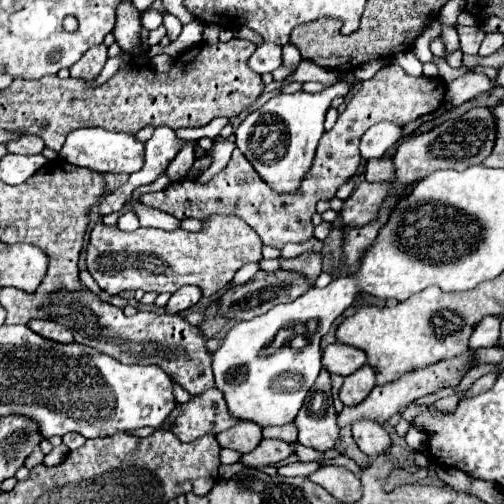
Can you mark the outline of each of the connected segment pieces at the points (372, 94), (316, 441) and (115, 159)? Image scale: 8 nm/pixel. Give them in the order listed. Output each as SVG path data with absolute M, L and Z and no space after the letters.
M395 64L381 68L371 80L365 80L361 84L359 92L347 102L345 112L339 114L335 126L321 136L311 168L301 180L301 186L291 194L275 192L265 180L261 180L261 176L255 172L243 152L233 150L227 168L215 174L209 182L201 184L197 182L197 178L181 178L179 182L171 182L161 192L143 194L141 202L151 208L163 210L179 220L203 220L209 214L235 214L259 234L265 246L279 250L289 242L307 242L313 238L311 216L315 214L315 204L319 200L331 200L337 188L355 174L359 166L359 140L365 130L381 120L395 120L407 124L411 120L417 120L419 116L431 114L441 106L445 90L447 86L441 78L413 78L407 76L403 68Z
M325 368L321 370L317 382L311 388L311 394L317 394L317 392L325 394L325 408L319 414L315 414L311 410L311 400L305 400L305 404L301 406L293 424L299 430L299 436L297 436L299 444L323 452L323 450L333 448L335 440L339 436L337 412L331 402L331 380L329 380L329 372Z
M81 128L67 136L67 142L63 150L59 152L59 158L63 158L69 164L89 168L95 172L125 172L131 174L141 168L141 156L143 156L143 144L135 140L131 134L119 134L109 132L105 128Z

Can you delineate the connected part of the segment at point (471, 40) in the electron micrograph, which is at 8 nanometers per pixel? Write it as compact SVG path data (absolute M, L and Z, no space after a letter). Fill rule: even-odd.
M457 26L457 34L459 34L459 40L463 44L461 50L467 54L477 54L485 32L479 26ZM465 42L467 42L467 48L465 48Z

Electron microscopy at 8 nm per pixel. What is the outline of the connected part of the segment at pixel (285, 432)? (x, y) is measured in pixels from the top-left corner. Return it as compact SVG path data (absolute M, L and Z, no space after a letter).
M287 424L287 426L267 426L263 428L263 436L265 438L277 438L283 442L295 442L295 426Z

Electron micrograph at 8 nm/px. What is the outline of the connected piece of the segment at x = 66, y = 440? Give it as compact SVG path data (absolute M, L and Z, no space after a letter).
M70 432L62 437L63 443L69 448L69 450L76 450L85 444L86 439L79 433Z

